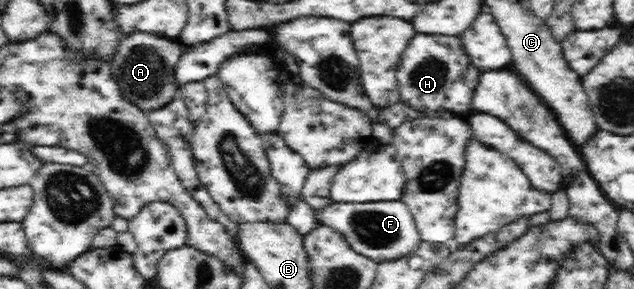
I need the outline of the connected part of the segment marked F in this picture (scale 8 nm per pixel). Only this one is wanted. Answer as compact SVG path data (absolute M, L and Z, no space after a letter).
M402 201L372 202L369 204L330 203L328 207L315 211L316 223L328 225L340 230L350 247L364 257L374 261L390 261L408 256L418 249L422 241L414 216L409 212L408 206Z

